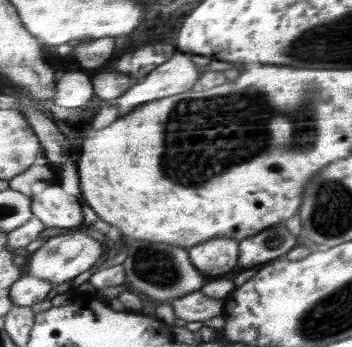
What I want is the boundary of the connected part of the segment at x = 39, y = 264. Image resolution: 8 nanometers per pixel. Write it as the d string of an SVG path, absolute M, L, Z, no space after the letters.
M76 231L71 234L61 234L48 237L36 251L27 258L24 267L24 274L31 274L42 280L49 280L53 286L70 282L70 278L76 278L78 274L86 272L96 264L96 260L105 252L100 242L92 240L85 232Z

